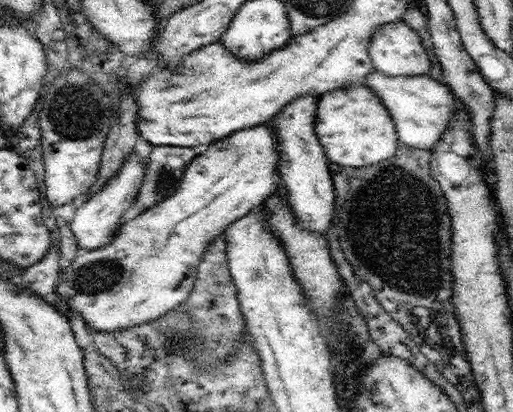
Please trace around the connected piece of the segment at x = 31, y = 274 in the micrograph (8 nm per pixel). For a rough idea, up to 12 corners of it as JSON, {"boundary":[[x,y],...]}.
{"boundary":[[52,240],[48,254],[17,283],[51,303],[63,259]]}

